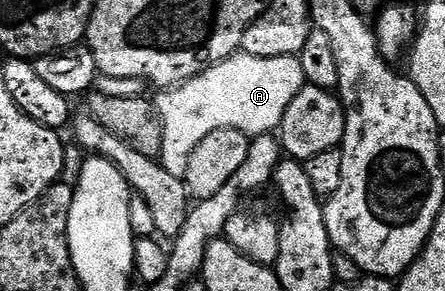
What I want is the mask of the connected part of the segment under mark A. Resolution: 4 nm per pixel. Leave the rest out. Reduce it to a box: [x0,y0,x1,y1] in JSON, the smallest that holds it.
[154,53,305,179]

